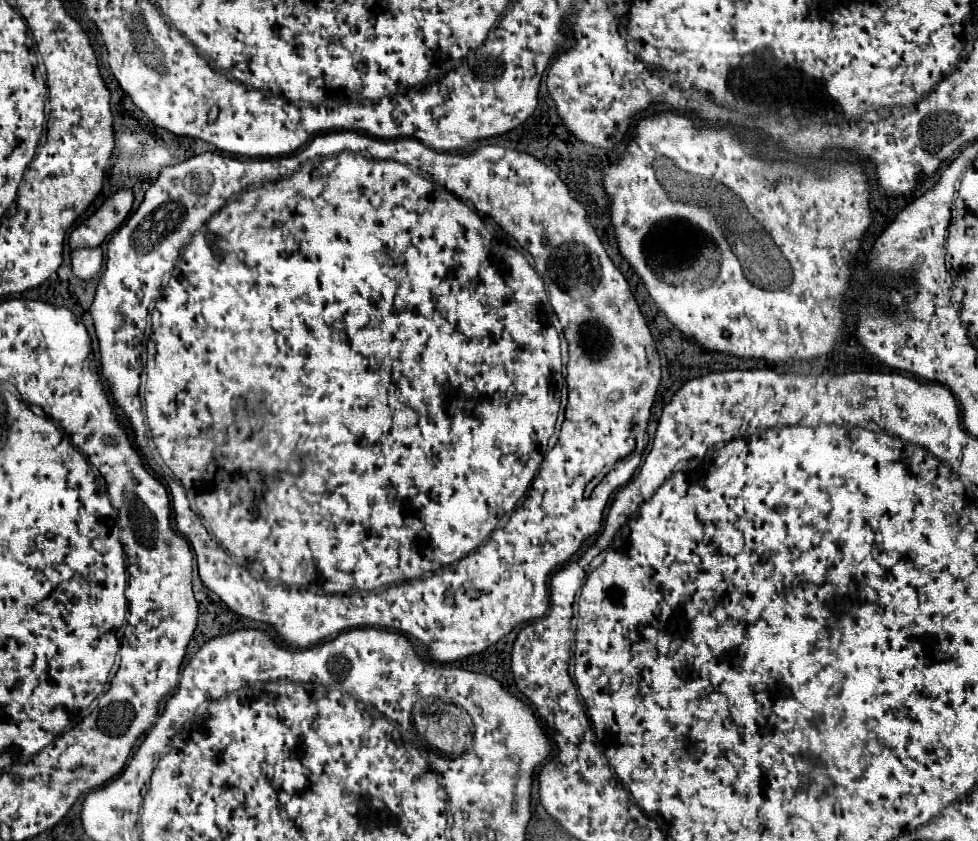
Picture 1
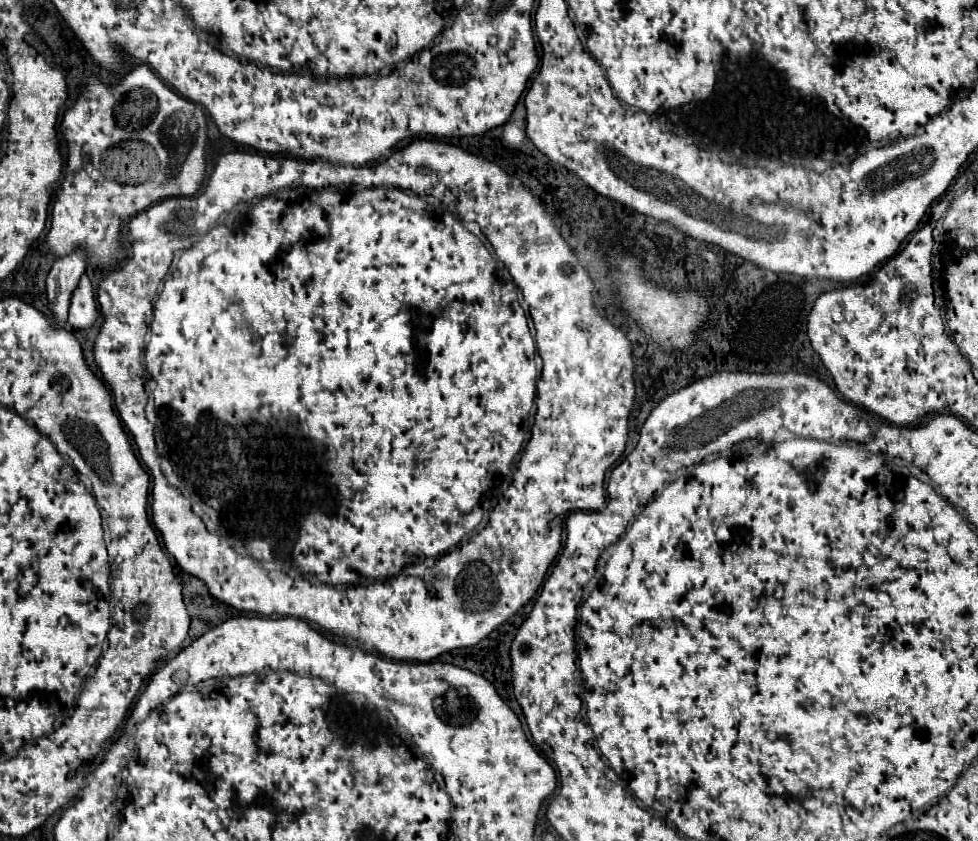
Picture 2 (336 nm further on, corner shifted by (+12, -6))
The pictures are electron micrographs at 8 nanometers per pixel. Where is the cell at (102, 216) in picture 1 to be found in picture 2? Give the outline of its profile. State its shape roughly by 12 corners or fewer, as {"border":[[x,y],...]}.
{"border":[[83,250],[55,260],[47,302],[67,322],[71,294],[85,272]]}

